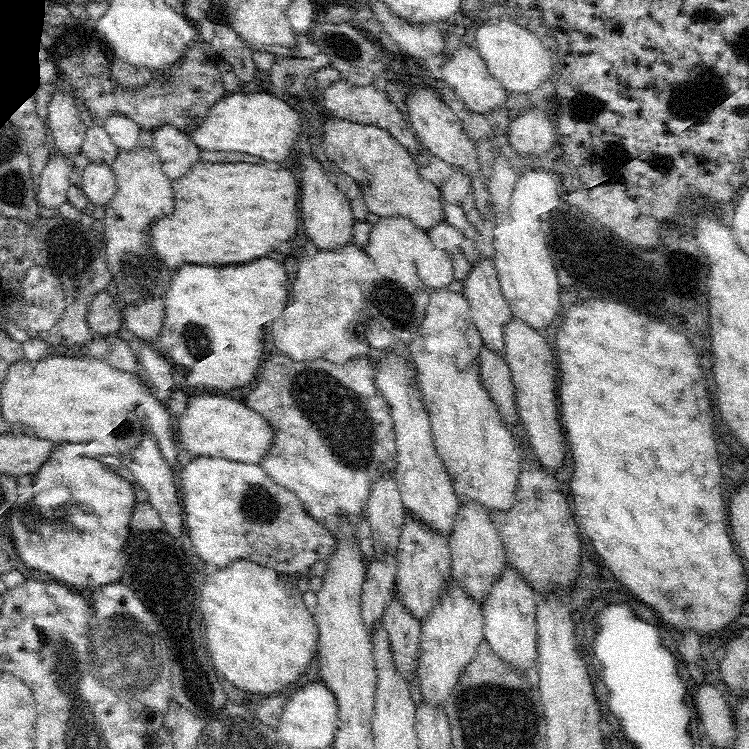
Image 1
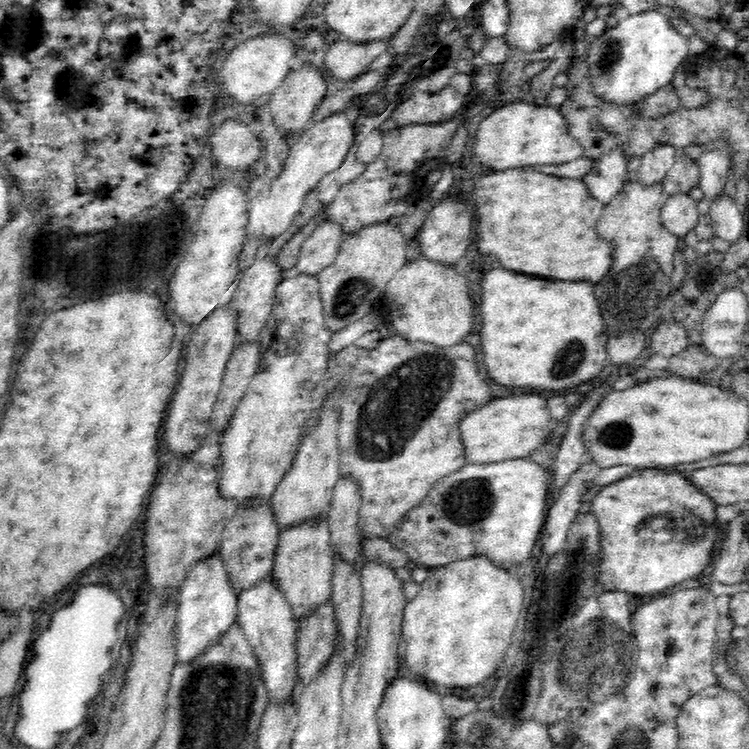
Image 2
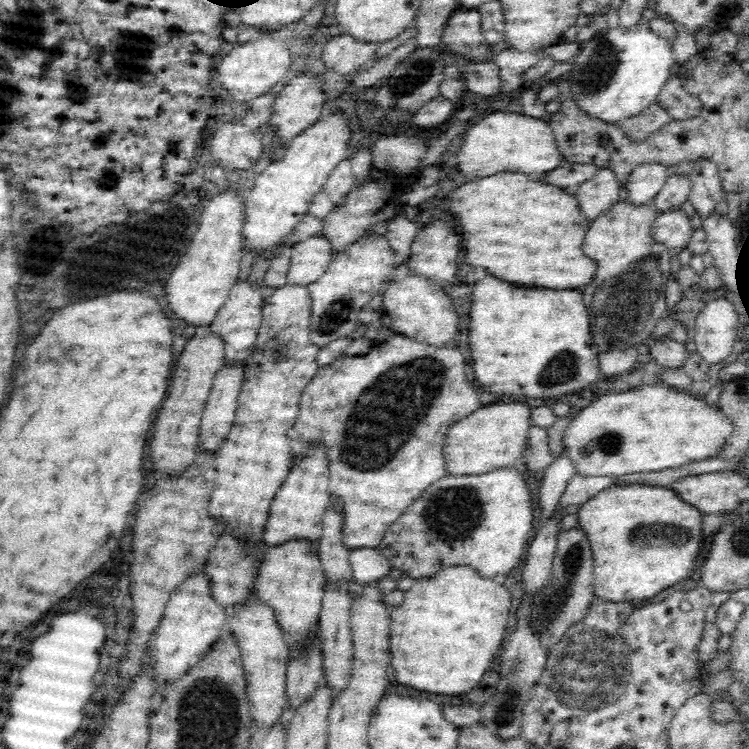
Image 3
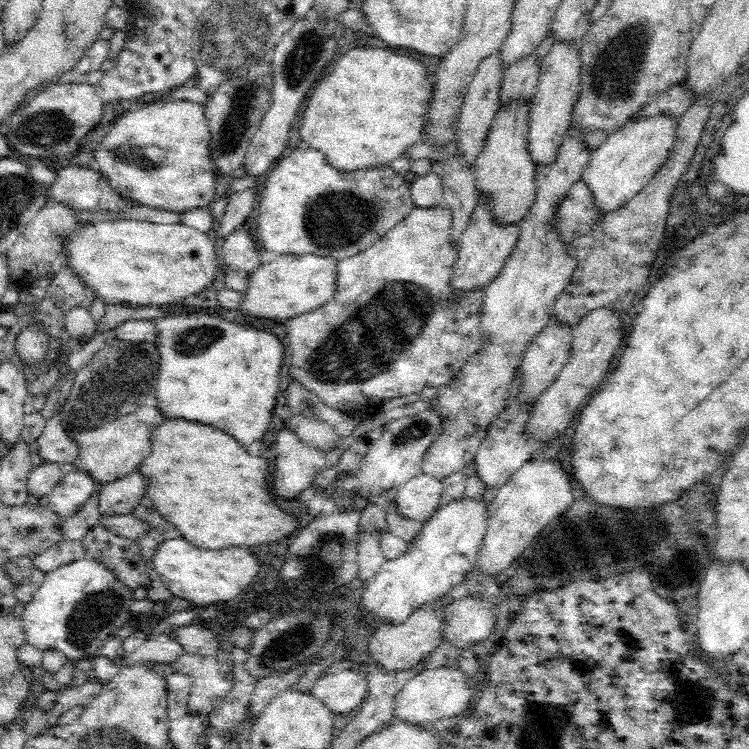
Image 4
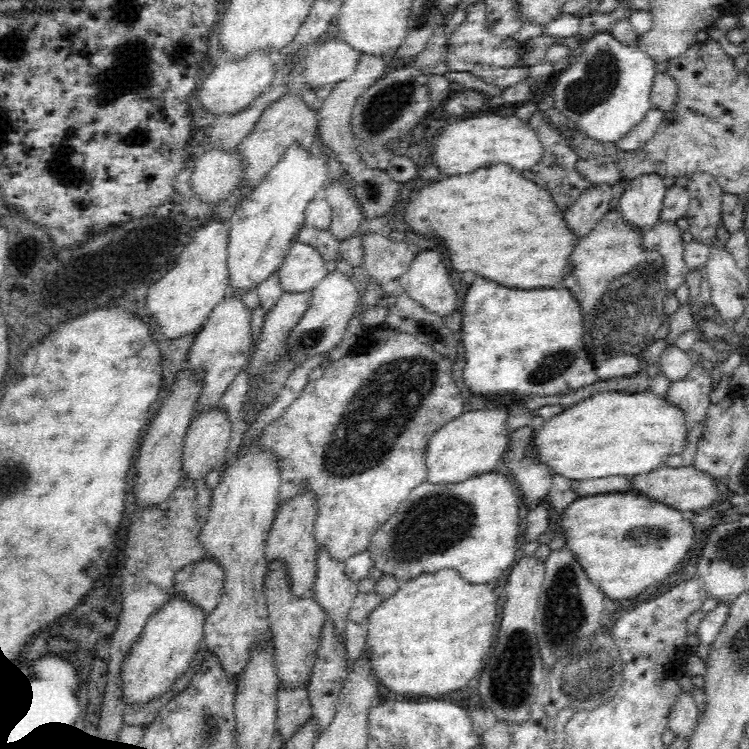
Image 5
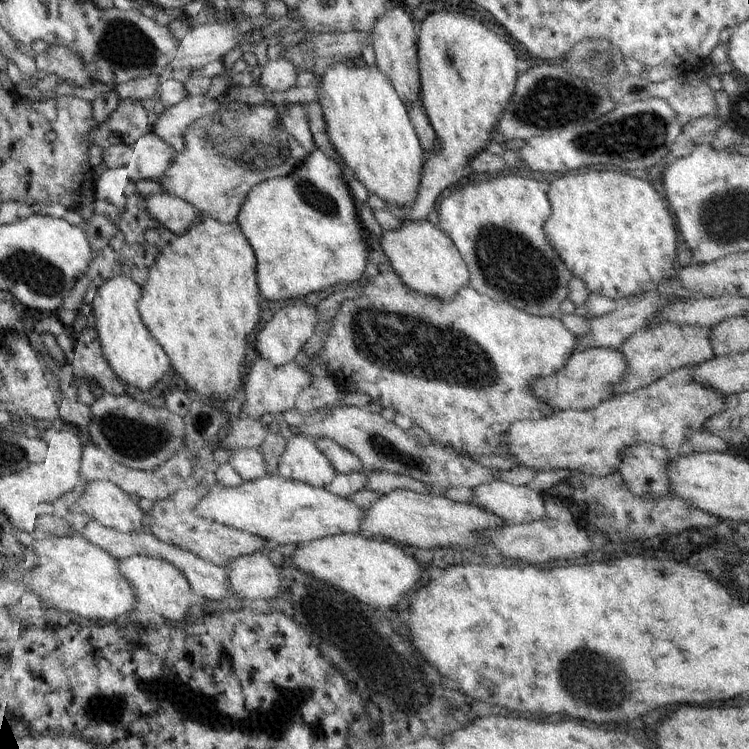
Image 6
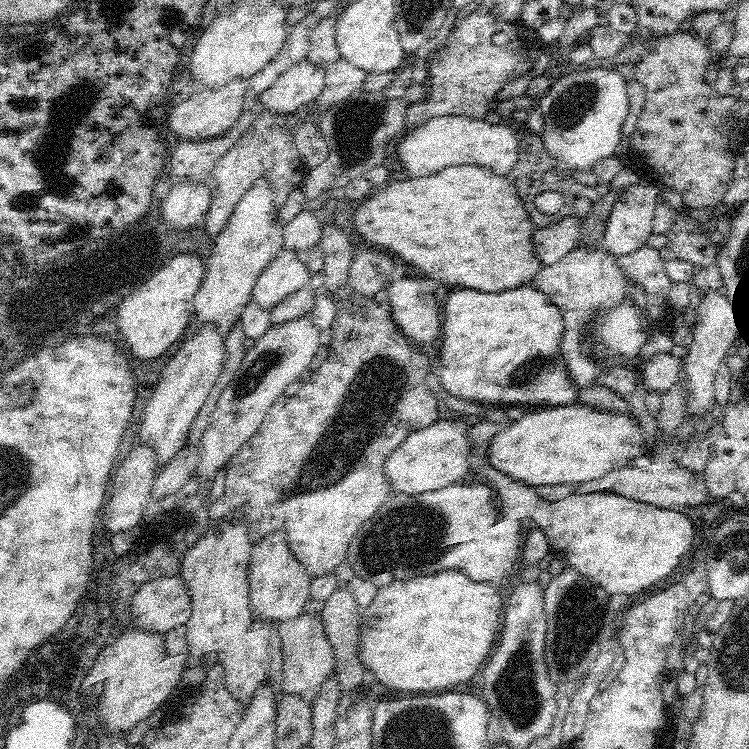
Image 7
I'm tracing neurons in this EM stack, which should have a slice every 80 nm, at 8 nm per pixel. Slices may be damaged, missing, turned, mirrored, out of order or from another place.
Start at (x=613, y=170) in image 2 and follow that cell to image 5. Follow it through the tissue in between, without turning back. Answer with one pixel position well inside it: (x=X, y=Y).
(x=593, y=204)

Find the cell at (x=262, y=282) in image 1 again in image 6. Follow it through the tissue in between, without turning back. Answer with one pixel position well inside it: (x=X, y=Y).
(x=305, y=238)

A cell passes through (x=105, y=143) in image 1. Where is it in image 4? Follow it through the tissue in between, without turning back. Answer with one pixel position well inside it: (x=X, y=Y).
(x=41, y=480)

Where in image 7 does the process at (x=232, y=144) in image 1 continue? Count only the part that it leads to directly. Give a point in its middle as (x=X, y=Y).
(x=458, y=140)

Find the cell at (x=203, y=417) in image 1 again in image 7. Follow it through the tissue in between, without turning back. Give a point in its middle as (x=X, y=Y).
(x=435, y=458)

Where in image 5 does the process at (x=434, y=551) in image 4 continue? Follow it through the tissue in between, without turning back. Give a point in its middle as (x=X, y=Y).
(x=265, y=225)

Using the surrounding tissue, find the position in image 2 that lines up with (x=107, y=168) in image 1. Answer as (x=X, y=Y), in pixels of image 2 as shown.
(x=674, y=189)

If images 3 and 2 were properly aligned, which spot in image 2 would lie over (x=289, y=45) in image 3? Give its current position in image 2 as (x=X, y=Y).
(x=282, y=53)

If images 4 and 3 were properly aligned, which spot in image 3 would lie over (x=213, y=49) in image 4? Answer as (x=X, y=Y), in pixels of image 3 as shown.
(x=604, y=656)

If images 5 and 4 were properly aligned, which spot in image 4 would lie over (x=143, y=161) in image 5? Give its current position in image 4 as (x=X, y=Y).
(x=553, y=634)

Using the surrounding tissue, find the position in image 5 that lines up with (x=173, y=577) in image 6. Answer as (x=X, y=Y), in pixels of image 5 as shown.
(x=232, y=111)

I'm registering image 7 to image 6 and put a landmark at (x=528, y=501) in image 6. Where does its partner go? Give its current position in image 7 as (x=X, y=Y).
(x=181, y=477)

